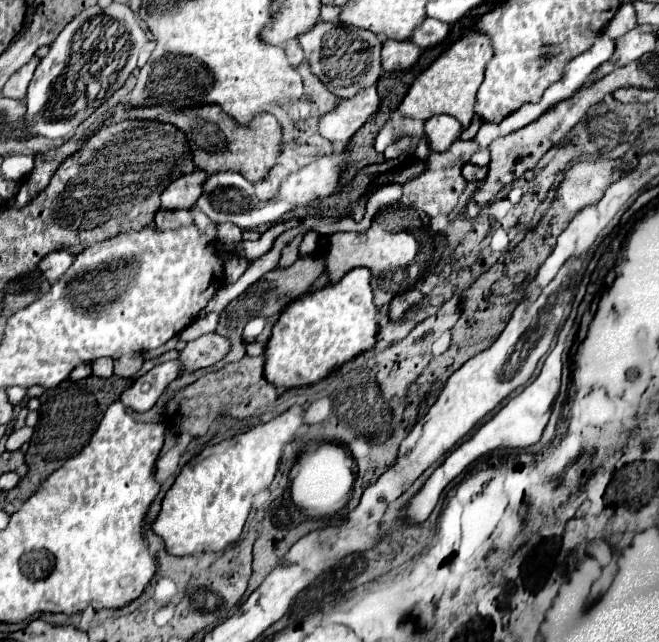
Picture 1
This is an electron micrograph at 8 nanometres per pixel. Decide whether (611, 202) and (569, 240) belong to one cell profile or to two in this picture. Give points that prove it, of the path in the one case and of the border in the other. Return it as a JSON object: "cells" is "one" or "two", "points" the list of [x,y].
{"cells":"one","points":[[597,226],[572,236]]}

